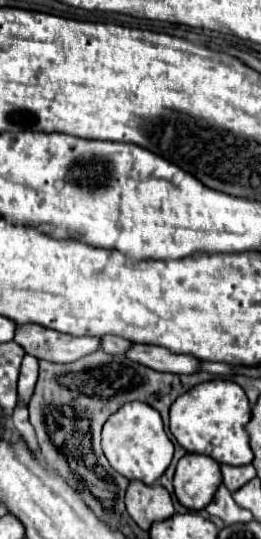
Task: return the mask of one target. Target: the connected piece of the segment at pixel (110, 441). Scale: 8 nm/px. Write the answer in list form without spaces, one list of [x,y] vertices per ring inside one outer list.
[[[132,401],[128,405],[120,407],[116,413],[112,413],[108,417],[108,421],[104,423],[102,451],[108,459],[108,463],[112,465],[112,469],[116,469],[120,475],[124,475],[130,481],[138,479],[146,485],[152,485],[168,469],[172,455],[174,455],[174,445],[164,431],[160,413],[156,409],[152,409],[150,405]]]

